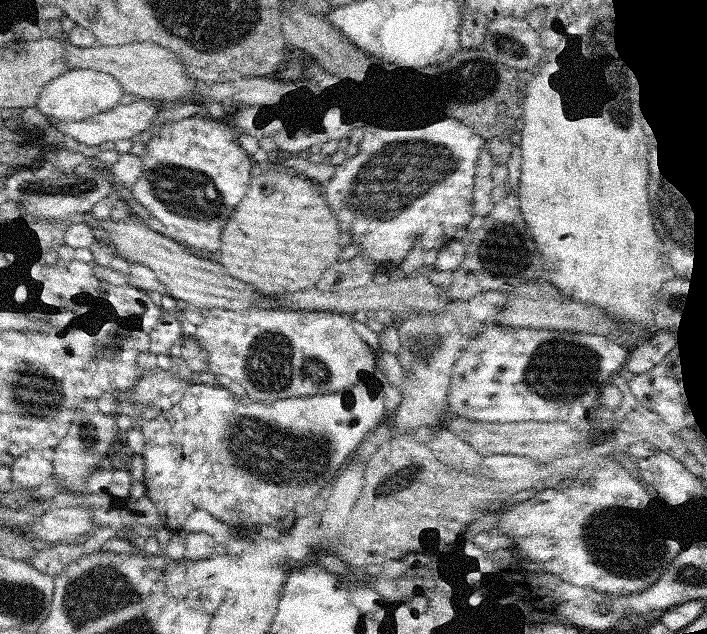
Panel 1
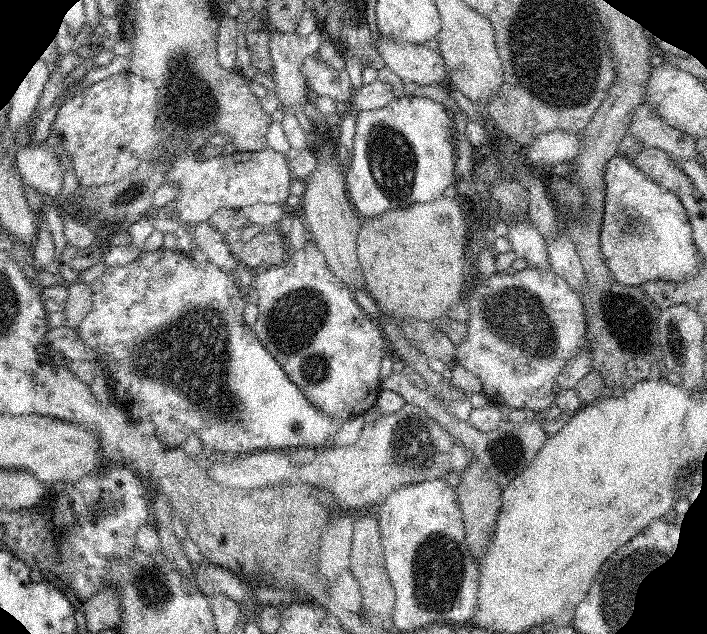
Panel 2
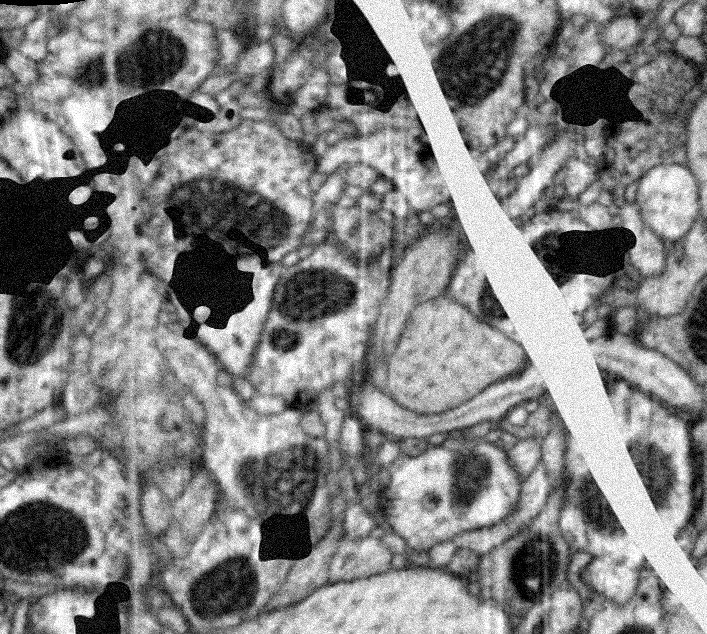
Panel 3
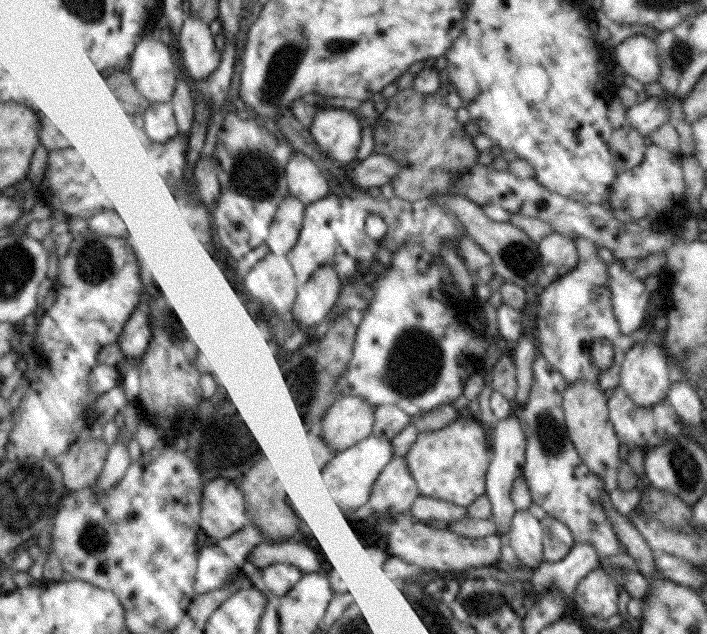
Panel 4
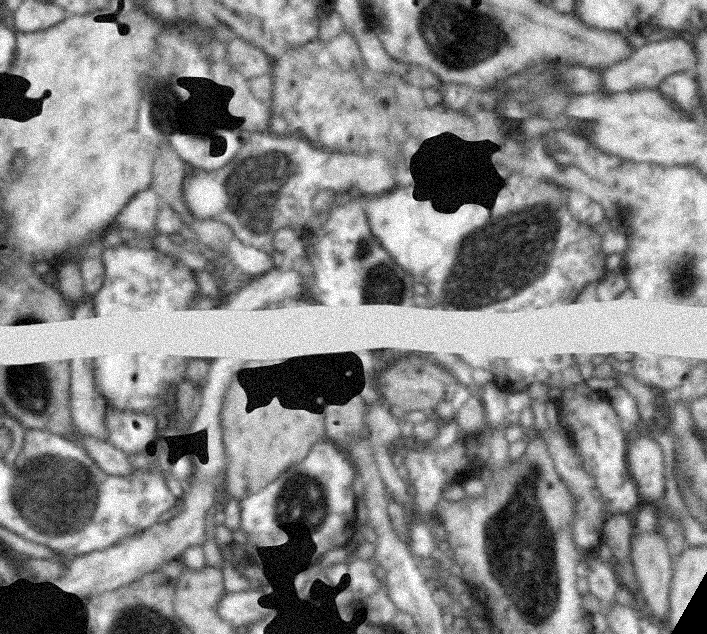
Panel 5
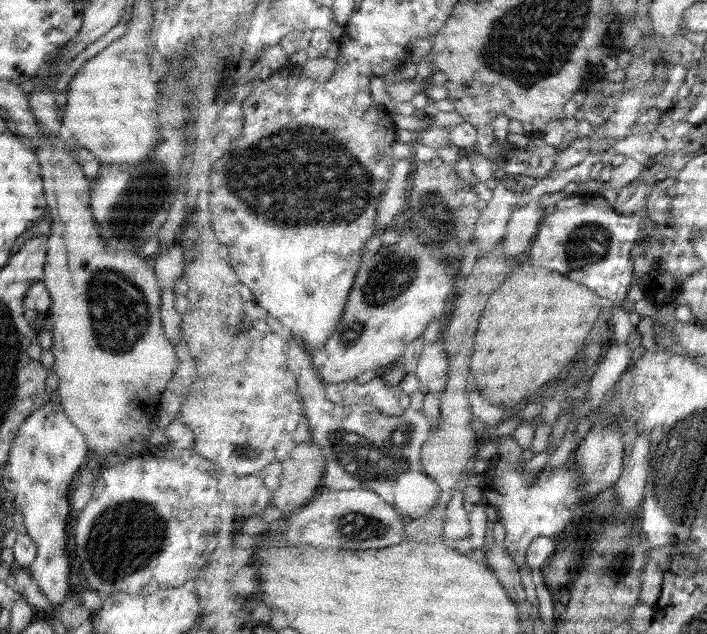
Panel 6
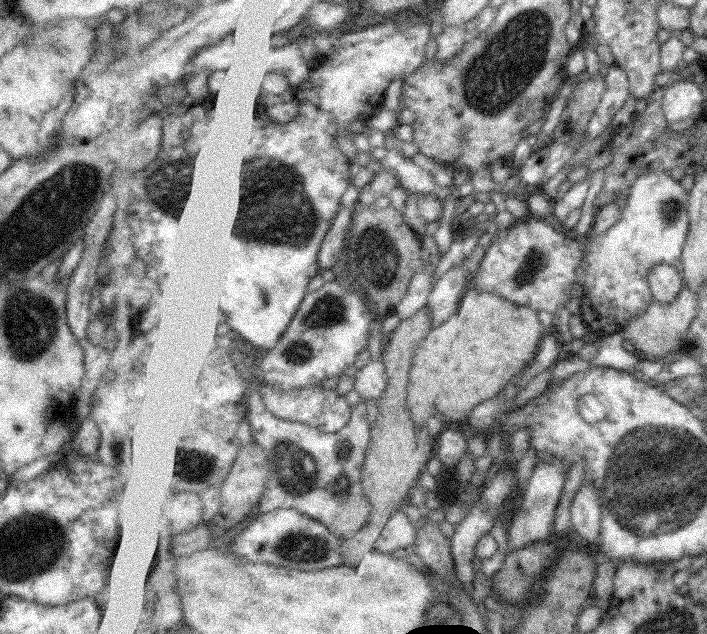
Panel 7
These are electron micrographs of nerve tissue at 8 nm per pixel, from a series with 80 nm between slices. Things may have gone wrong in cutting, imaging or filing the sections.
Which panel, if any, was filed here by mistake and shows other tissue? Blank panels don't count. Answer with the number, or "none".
4

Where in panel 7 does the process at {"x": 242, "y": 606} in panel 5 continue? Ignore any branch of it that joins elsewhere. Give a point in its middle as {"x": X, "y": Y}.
{"x": 668, "y": 283}

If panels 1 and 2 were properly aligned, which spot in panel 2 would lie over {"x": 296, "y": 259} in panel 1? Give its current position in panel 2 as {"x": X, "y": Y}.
{"x": 406, "y": 283}

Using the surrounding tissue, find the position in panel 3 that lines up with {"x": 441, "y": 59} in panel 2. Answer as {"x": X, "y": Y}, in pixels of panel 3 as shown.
{"x": 659, "y": 248}

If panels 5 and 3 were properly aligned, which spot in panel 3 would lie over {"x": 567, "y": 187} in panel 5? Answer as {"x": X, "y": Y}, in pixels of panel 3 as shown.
{"x": 134, "y": 187}

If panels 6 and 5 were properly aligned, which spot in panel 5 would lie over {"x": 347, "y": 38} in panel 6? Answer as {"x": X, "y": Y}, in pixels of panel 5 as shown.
{"x": 595, "y": 394}

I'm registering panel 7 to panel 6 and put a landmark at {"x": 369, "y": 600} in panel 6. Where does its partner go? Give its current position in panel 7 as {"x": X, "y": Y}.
{"x": 295, "y": 624}

